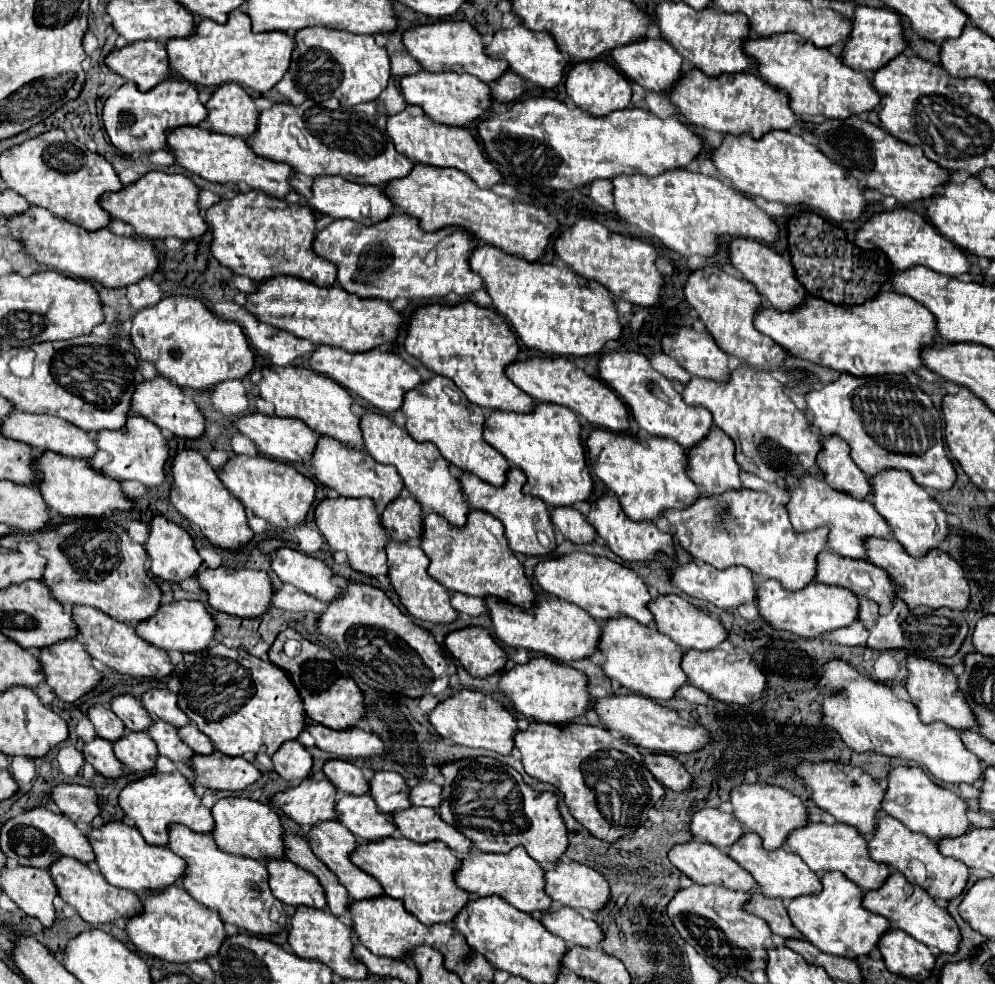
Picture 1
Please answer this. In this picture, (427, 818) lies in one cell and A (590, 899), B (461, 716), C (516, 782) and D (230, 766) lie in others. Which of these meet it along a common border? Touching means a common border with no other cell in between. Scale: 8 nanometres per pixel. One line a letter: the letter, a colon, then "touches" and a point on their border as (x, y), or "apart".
A: apart
B: apart
C: touches (456, 829)
D: apart

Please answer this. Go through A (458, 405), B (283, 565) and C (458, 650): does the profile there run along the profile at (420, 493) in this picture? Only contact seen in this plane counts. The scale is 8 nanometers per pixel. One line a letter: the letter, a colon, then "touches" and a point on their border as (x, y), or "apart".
A: touches (430, 443)
B: apart
C: apart

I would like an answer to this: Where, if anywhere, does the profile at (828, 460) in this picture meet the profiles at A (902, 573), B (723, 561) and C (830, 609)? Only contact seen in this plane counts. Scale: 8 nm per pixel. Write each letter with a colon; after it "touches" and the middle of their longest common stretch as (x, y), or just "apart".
A: apart
B: apart
C: apart

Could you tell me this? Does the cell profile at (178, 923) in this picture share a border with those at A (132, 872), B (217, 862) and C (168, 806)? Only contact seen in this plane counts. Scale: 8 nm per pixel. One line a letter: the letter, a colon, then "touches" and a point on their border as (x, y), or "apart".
A: touches (160, 891)
B: touches (201, 903)
C: apart

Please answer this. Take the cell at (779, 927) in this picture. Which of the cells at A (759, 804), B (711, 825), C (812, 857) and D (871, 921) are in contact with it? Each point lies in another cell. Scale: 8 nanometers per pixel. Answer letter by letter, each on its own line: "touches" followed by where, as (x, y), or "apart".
A: apart
B: apart
C: apart
D: touches (794, 925)

